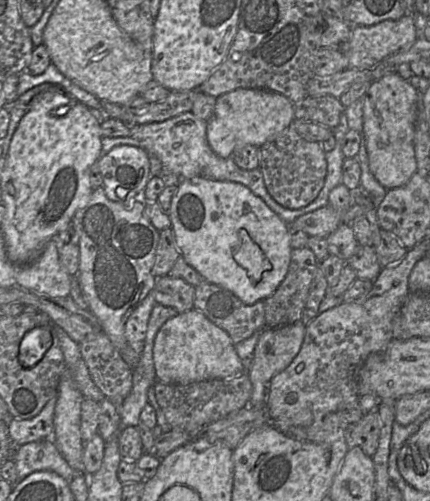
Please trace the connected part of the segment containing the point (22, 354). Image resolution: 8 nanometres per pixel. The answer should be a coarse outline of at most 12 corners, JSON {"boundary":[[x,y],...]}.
{"boundary":[[49,327],[23,337],[18,359],[24,368],[39,363],[52,345]]}

